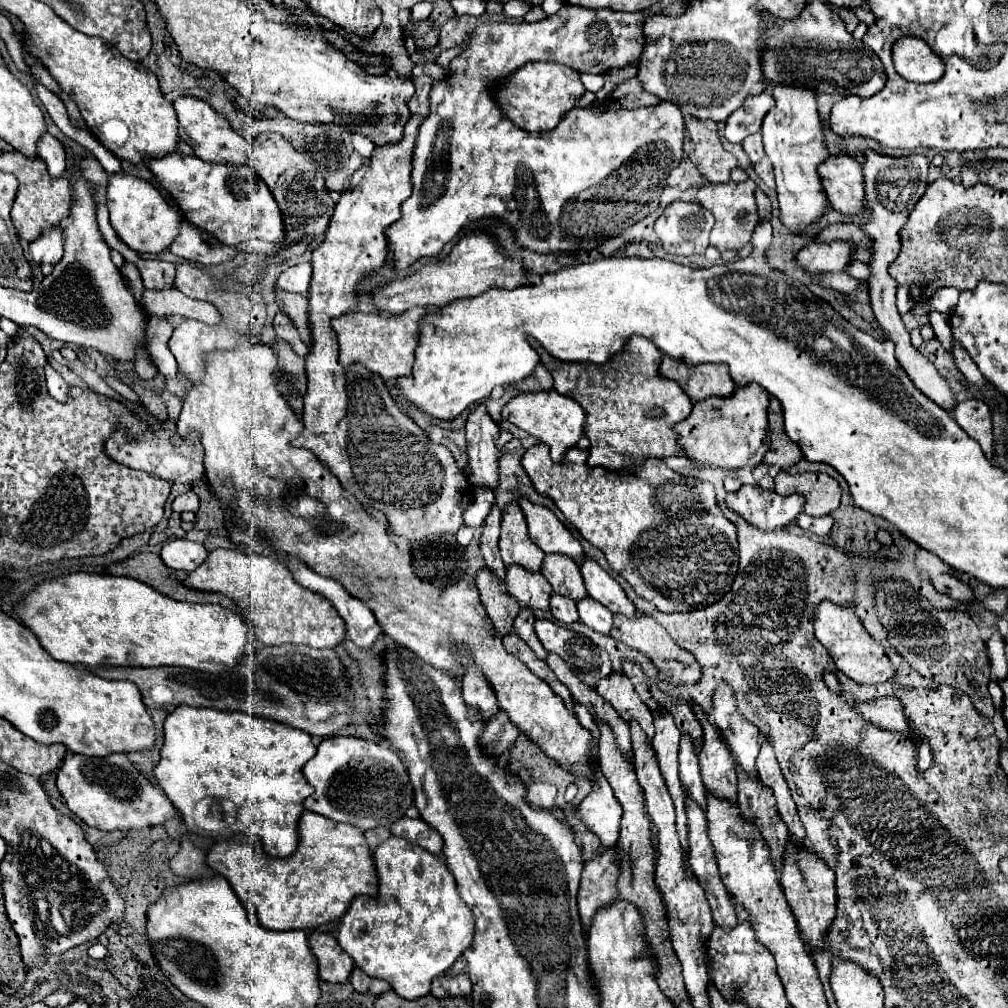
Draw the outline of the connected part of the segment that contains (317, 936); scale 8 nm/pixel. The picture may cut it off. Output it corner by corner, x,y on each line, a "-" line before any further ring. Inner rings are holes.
314,931
308,937
308,943
318,959
320,979
328,983
346,983
354,969
354,961
340,949
336,937
330,931

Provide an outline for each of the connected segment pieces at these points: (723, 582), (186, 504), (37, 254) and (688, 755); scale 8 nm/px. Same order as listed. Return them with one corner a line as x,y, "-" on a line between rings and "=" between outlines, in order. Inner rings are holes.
538,443
524,453
522,465
536,491
556,503
566,521
606,555
608,565
620,573
640,597
654,603
664,613
684,613
684,591
690,591
690,607
698,609
720,601
730,591
738,569
736,525
724,517
716,501
714,487
708,481
686,475
682,477
666,467
664,461
652,457
634,473
612,473
604,467
590,467
586,459
586,449
572,447
560,463
554,463
550,459
548,445
-
684,545
688,549
700,547
702,559
700,555
684,555
=
192,489
188,493
184,493
184,495
178,495
174,499
174,503
172,503
172,509
176,513
182,513
182,511
194,511
196,513
198,507
200,507
200,499
198,499
198,495
=
48,229
40,239
30,243
30,259
34,263
58,263
62,257
62,229
=
682,733
680,739
680,781
682,787
688,789
688,793
692,795
692,799
696,803
702,805
704,809
704,785
700,781
700,763
698,763
698,755
696,755
696,747
692,745
692,737
688,737
688,733

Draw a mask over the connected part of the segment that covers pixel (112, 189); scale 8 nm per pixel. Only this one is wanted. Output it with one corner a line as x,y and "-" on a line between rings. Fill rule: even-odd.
112,173
106,189
106,205
110,211
110,223
116,235
138,253
160,253
168,249
168,245
178,235
180,215
172,209
164,197
144,179
132,177
128,173

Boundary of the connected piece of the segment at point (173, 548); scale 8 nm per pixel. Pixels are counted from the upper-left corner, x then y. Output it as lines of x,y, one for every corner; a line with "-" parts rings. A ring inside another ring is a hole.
172,539
162,547
162,553
160,553
162,561
168,567
180,569
180,571
194,571
204,563
206,555
208,551
204,549
204,545
190,539

